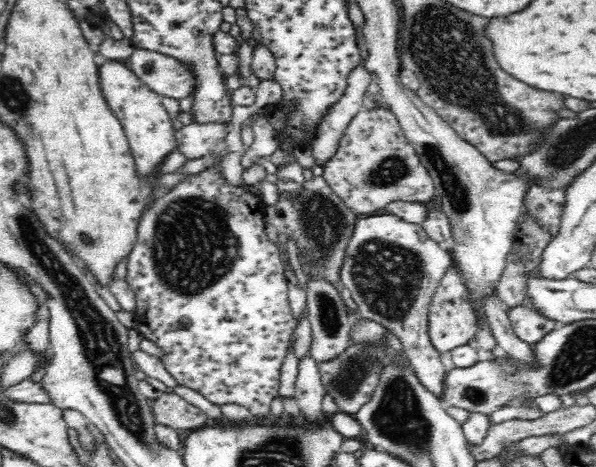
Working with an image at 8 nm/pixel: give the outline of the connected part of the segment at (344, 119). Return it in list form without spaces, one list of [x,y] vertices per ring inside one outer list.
[[[365,66],[355,67],[349,73],[345,93],[333,104],[321,123],[317,125],[317,133],[311,146],[318,171],[334,152],[338,140],[341,139],[342,131],[362,108],[361,101],[367,94],[366,89],[371,82],[371,74]]]

